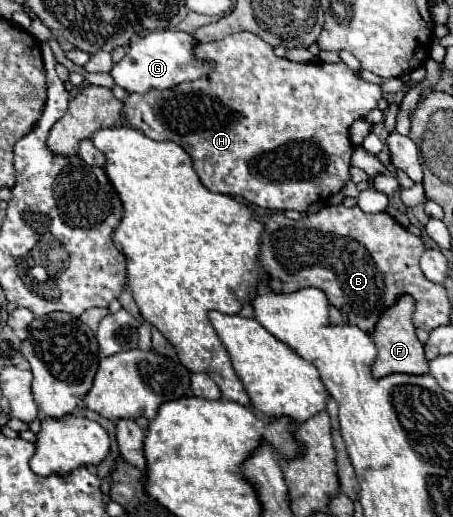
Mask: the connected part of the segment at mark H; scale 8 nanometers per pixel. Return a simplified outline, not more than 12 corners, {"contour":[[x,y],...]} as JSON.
{"contour":[[252,32],[124,116],[218,194],[306,212],[382,88]]}

